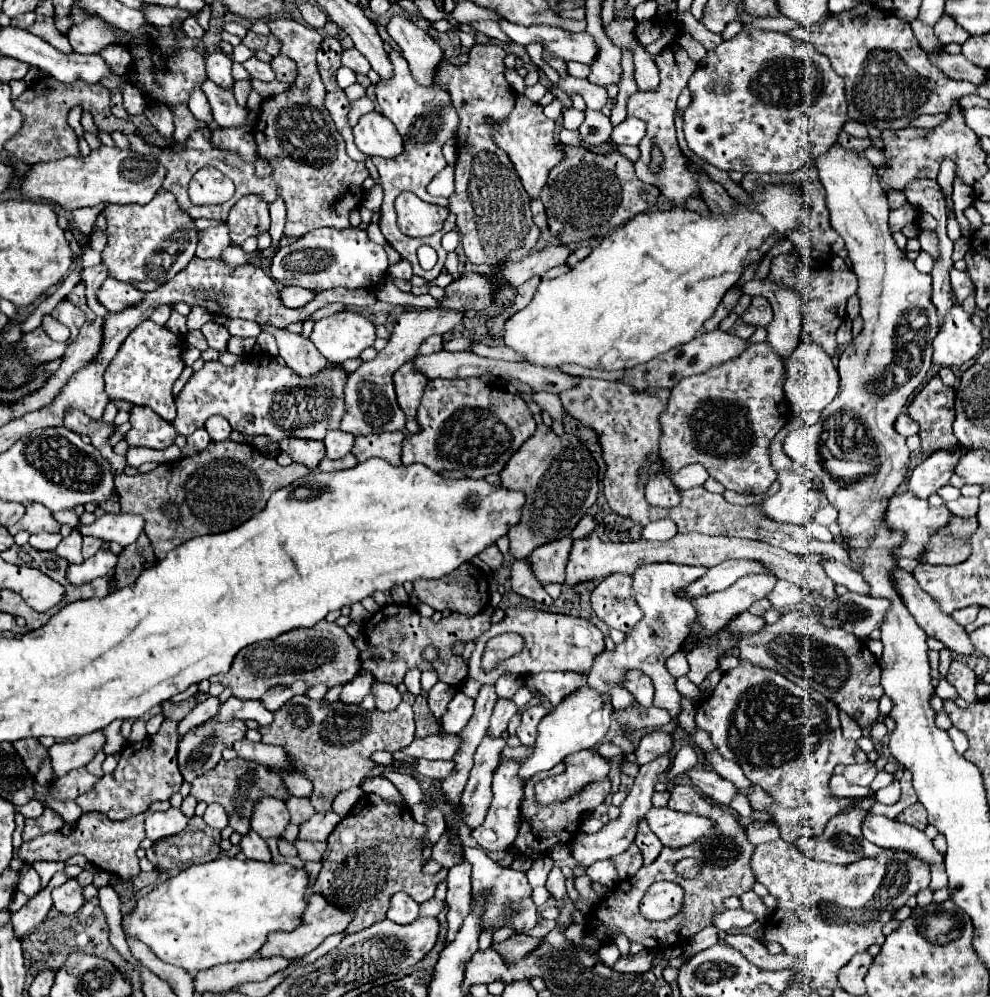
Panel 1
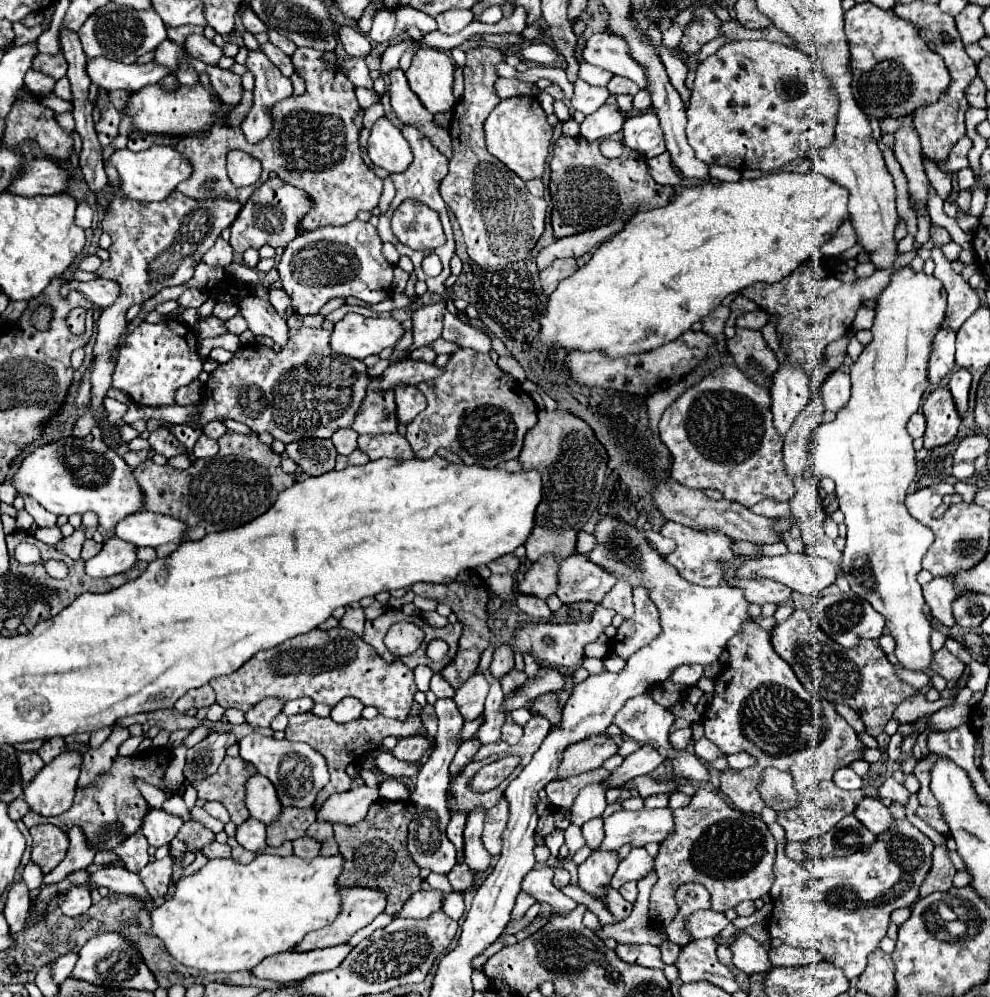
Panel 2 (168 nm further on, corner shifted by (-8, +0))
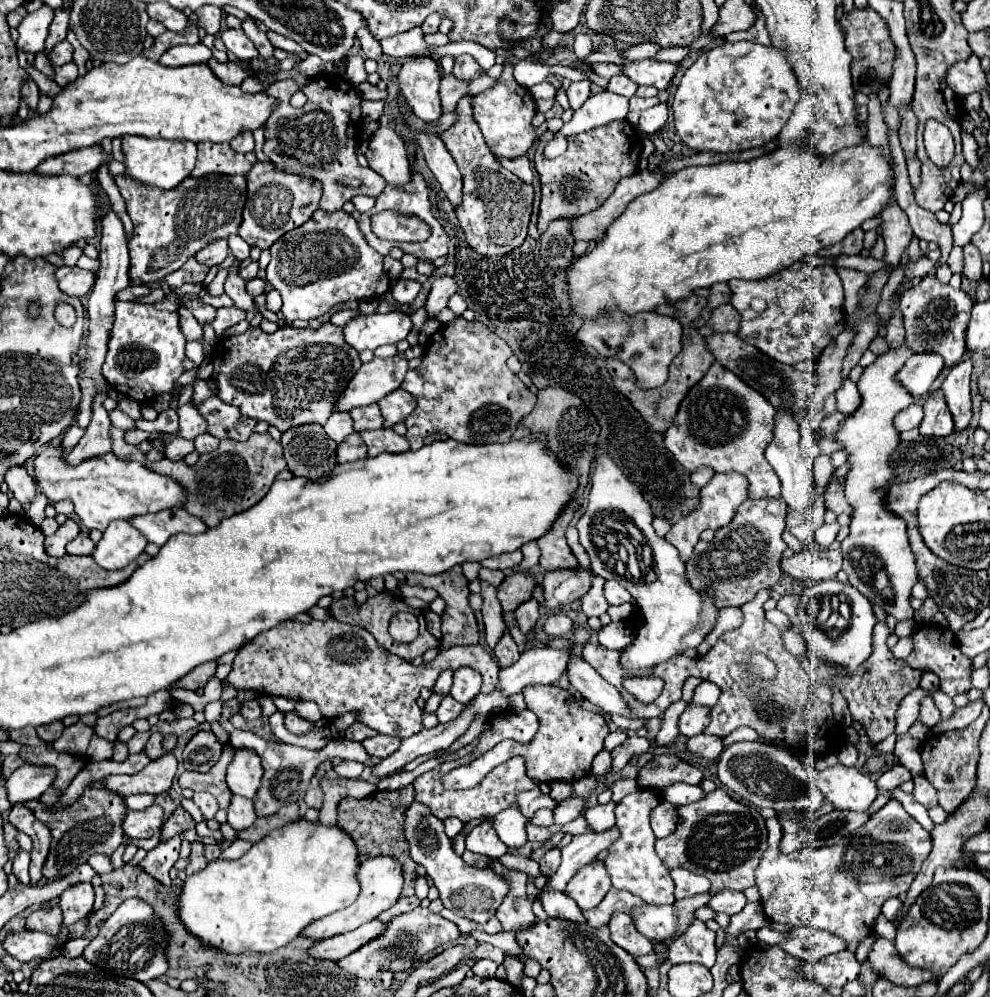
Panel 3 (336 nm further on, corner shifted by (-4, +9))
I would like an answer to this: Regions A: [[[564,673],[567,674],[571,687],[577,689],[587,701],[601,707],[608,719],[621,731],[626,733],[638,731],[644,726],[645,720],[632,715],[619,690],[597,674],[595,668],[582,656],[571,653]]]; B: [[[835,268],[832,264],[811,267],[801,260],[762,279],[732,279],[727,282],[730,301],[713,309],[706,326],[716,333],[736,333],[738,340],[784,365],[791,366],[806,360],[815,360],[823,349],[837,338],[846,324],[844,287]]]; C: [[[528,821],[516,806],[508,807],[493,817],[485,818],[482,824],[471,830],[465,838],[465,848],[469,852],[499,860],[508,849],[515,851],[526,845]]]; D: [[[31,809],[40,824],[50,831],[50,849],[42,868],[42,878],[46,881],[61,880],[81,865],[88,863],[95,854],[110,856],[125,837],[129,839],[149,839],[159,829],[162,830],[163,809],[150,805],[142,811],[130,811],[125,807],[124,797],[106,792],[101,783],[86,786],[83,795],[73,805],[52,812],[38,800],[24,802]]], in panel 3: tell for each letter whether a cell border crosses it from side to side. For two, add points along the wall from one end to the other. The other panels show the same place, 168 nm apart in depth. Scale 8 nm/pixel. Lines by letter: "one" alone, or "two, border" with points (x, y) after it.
A: two, border (608, 717), (613, 713), (618, 713), (629, 718), (636, 718)
B: two, border (728, 303), (740, 317), (736, 332)
C: two, border (490, 818), (489, 821), (493, 830), (508, 848)
D: two, border (128, 810), (121, 819), (121, 831), (124, 837)

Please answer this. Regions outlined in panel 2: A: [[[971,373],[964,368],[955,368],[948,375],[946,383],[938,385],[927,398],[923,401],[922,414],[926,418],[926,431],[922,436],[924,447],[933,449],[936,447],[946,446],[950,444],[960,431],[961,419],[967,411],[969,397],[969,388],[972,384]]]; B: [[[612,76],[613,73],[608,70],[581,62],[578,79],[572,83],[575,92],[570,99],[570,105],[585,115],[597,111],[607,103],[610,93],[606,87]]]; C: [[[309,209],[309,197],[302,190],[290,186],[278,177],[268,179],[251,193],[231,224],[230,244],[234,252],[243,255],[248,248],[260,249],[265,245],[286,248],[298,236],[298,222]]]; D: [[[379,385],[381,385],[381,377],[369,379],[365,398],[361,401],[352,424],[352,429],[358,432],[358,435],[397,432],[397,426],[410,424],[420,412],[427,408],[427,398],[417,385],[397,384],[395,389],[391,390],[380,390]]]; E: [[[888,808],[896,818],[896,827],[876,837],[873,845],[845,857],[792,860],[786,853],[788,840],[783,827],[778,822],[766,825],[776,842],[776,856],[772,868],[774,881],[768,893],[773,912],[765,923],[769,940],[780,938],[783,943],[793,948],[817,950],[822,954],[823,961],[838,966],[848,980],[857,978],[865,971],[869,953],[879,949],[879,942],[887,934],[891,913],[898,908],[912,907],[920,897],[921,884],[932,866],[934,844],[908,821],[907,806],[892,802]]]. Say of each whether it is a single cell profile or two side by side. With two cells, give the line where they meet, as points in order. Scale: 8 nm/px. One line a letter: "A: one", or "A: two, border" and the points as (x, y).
A: two, border (946, 383), (954, 400), (956, 410), (961, 417)
B: two, border (578, 79), (592, 85), (605, 87)
C: one
D: two, border (394, 389), (396, 417), (400, 423)
E: one

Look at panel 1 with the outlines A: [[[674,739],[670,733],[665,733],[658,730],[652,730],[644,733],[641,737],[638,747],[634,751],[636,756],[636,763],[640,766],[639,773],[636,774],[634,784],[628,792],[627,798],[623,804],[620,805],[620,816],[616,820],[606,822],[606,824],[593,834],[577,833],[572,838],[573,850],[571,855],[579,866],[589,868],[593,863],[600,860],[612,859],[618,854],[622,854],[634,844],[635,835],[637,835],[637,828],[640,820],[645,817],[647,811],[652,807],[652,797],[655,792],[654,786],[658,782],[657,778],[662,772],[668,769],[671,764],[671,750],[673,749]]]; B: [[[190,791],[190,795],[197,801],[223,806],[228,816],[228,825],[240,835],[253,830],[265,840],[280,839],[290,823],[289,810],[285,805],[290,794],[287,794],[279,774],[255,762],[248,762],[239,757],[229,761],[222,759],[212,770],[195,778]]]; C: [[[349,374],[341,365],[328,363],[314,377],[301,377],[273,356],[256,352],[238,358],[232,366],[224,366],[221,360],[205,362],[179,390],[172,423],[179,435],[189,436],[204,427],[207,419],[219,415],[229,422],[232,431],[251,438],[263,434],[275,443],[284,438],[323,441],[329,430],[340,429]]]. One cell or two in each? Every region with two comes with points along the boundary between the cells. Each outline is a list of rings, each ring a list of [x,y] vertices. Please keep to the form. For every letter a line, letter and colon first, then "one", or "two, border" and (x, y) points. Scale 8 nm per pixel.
A: two, border (669, 753), (663, 752), (640, 766)
B: two, border (284, 801), (270, 795), (263, 795), (252, 806), (248, 822), (251, 829)
C: one

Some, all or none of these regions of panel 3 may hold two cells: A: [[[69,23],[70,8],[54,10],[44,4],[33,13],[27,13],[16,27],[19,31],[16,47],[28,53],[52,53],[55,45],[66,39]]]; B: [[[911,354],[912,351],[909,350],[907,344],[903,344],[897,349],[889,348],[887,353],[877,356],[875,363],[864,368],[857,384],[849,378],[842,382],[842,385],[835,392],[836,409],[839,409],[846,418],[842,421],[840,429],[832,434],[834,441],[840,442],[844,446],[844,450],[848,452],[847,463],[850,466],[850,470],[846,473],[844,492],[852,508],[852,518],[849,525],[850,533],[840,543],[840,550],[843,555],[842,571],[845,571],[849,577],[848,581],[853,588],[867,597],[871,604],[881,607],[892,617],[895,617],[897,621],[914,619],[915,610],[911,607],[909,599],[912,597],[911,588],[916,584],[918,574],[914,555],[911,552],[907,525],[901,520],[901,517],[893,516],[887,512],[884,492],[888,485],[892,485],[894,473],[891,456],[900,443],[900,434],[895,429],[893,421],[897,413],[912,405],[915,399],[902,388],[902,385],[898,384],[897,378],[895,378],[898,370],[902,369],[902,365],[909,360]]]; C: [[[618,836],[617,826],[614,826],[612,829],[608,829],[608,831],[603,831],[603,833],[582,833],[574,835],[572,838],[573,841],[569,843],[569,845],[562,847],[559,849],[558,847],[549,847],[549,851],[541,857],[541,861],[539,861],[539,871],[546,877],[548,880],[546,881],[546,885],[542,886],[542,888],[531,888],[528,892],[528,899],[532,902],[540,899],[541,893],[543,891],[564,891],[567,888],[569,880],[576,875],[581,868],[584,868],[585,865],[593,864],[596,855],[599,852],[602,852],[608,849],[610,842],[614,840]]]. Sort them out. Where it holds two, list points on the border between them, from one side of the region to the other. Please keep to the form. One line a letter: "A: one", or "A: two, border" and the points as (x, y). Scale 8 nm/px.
A: two, border (55, 10), (44, 40), (44, 50)
B: two, border (856, 384), (861, 398), (860, 405), (855, 412), (846, 417)
C: two, border (560, 849), (561, 860), (549, 877)

